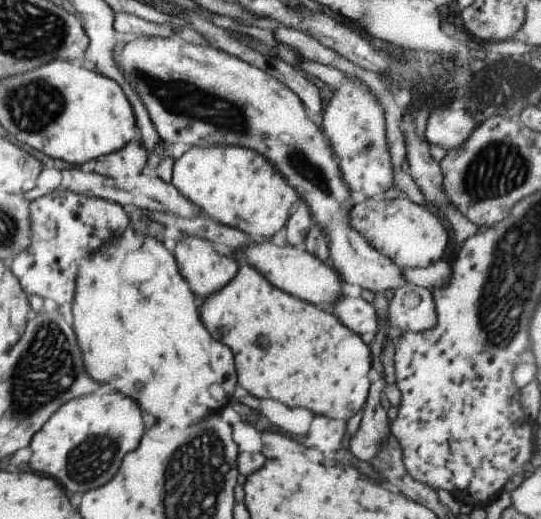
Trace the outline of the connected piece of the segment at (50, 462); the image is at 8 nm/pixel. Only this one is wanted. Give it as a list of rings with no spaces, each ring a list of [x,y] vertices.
[[[95,392],[77,397],[61,405],[33,436],[29,466],[55,478],[69,495],[83,494],[107,484],[117,474],[125,455],[139,444],[143,430],[141,410],[129,396]]]

